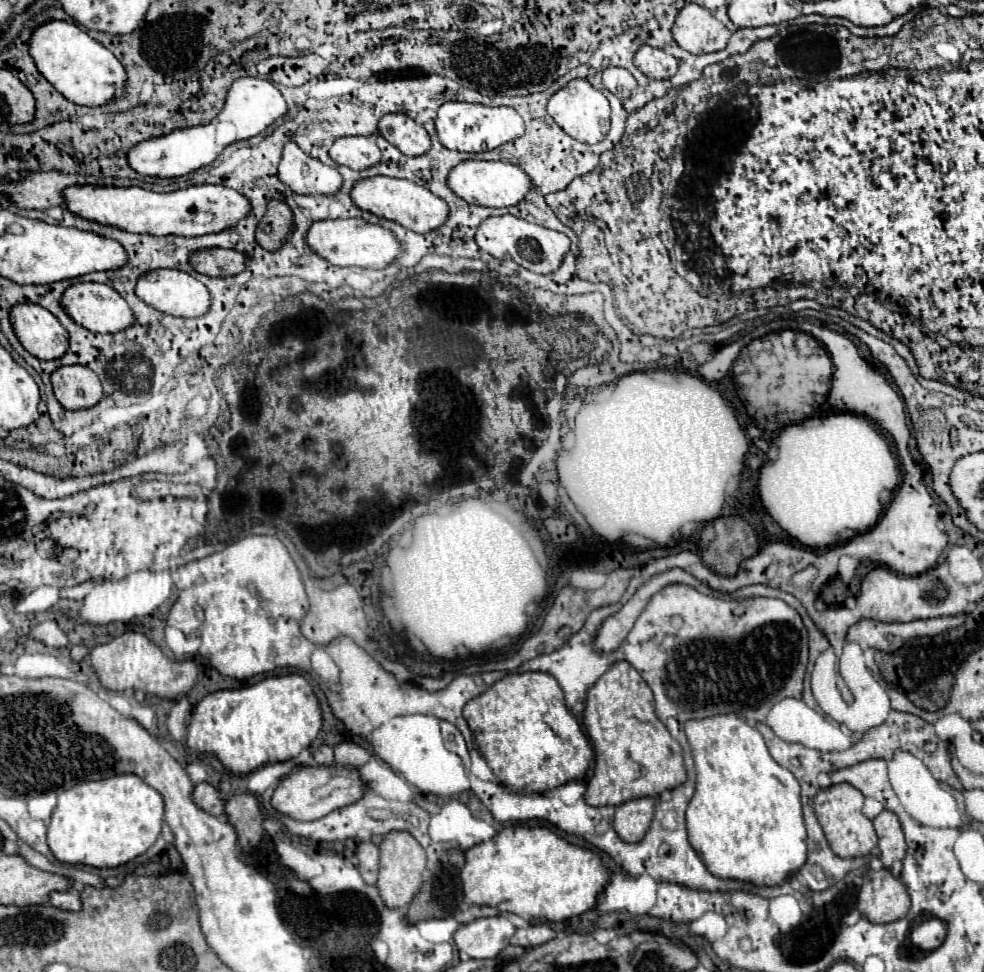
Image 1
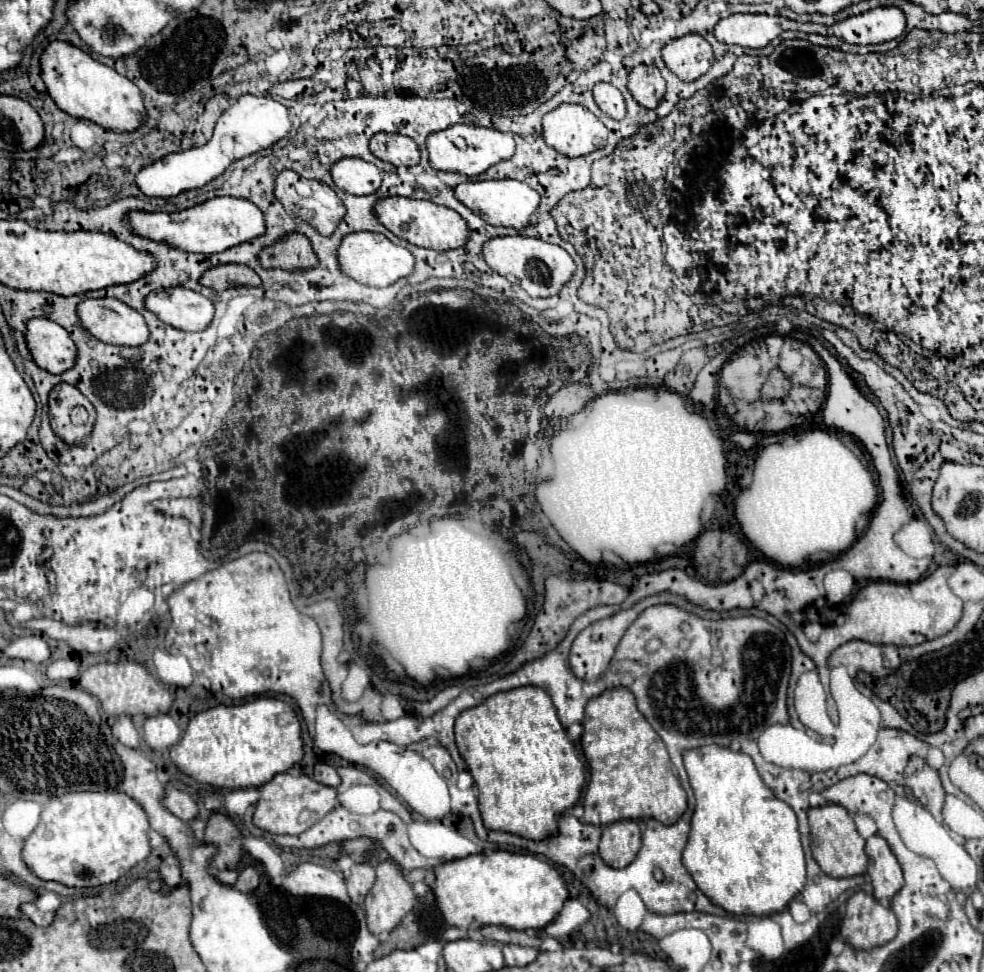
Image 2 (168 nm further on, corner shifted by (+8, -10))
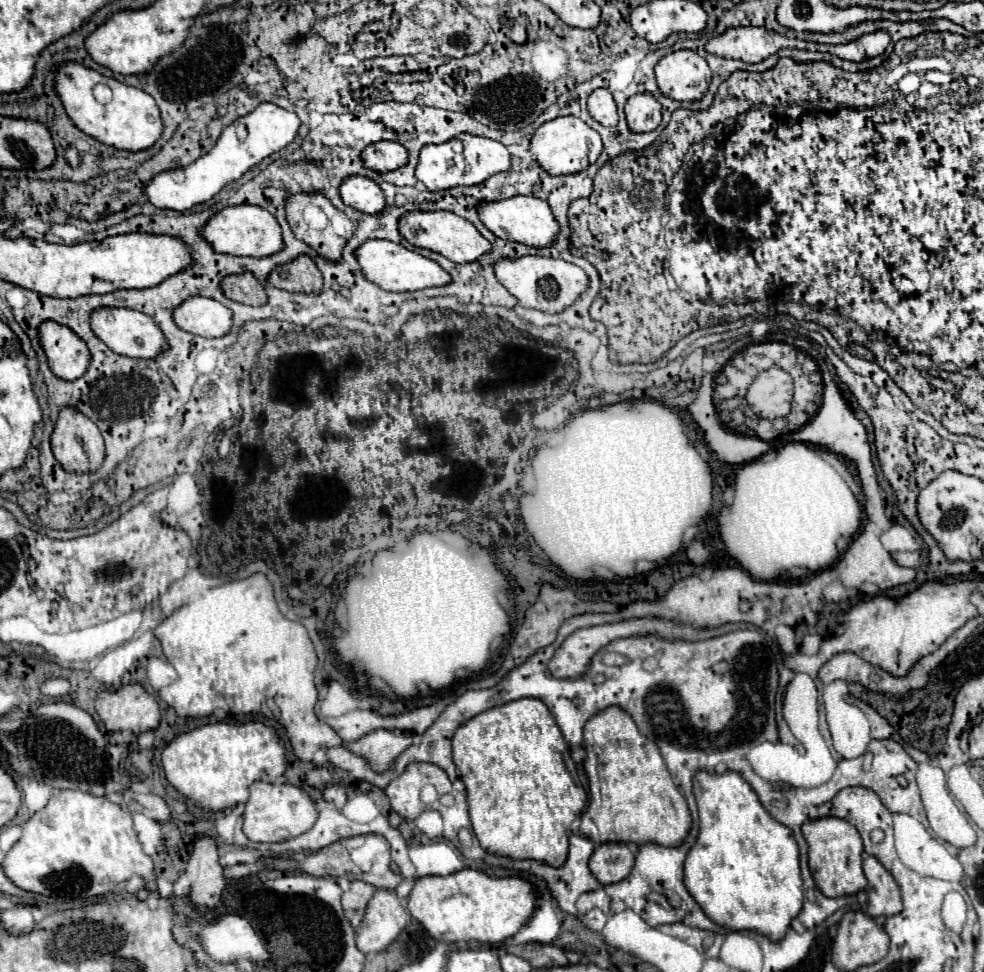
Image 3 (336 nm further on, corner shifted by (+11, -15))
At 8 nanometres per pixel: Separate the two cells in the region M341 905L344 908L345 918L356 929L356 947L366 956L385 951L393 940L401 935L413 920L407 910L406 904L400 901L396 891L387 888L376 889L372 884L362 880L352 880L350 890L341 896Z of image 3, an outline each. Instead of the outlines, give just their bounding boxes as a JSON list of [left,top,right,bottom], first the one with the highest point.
[[341,880,376,929],[356,889,413,956]]

